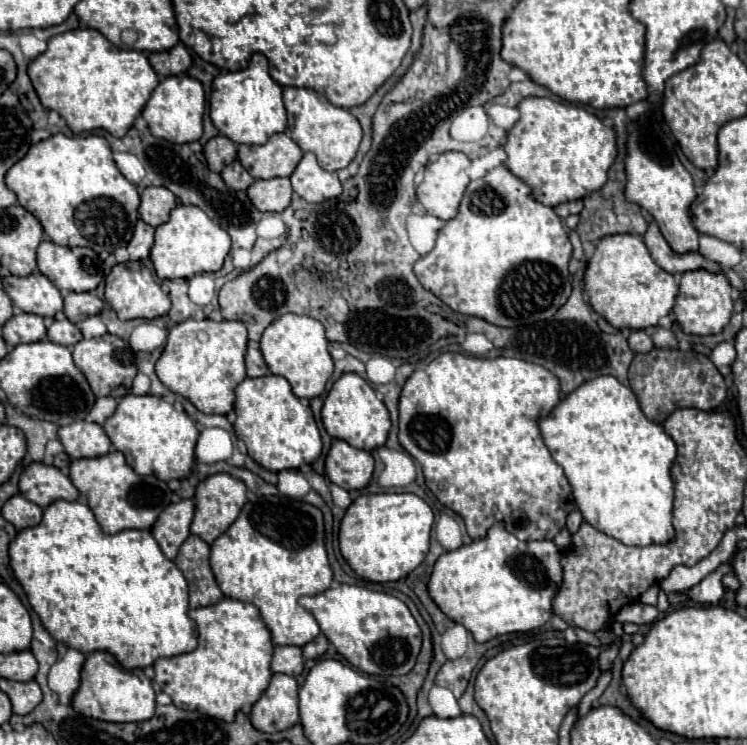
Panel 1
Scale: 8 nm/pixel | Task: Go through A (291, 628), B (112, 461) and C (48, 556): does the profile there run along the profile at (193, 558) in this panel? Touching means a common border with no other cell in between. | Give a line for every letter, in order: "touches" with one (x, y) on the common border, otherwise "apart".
A: touches (214, 573)
B: apart
C: touches (186, 582)

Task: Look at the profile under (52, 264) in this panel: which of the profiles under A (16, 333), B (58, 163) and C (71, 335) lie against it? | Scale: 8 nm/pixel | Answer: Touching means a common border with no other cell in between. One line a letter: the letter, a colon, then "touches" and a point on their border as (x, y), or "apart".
A: apart
B: touches (72, 246)
C: apart

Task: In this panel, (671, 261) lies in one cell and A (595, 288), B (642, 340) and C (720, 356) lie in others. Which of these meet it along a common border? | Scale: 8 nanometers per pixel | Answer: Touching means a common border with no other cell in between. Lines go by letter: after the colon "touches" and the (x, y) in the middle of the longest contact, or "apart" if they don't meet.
A: touches (654, 259)
B: apart
C: apart

